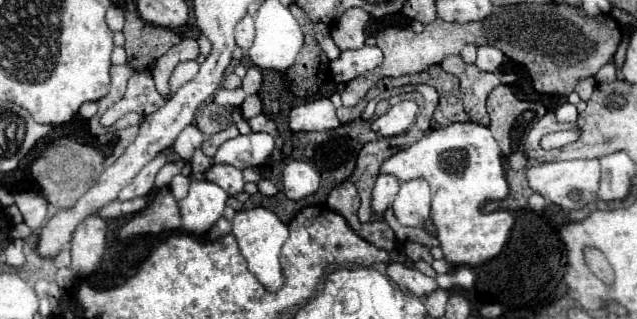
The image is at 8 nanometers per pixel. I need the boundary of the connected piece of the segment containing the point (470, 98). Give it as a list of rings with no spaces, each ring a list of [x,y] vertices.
[[[447,56],[441,62],[441,68],[445,72],[451,72],[461,82],[461,98],[465,112],[473,122],[489,124],[489,116],[485,110],[485,100],[489,92],[499,86],[499,74],[501,72],[483,72],[475,64],[465,64],[461,56]]]

